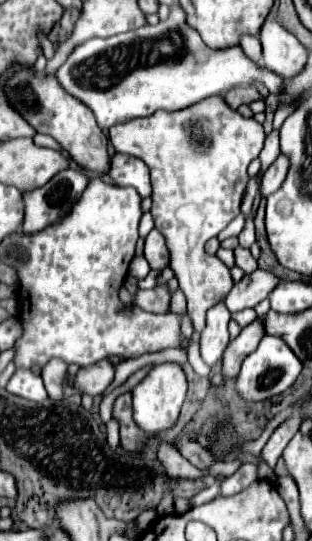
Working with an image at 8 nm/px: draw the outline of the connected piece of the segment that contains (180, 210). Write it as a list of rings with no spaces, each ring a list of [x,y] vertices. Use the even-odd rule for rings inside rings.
[[[218,95],[180,111],[156,111],[146,119],[134,119],[110,127],[110,141],[116,153],[138,157],[150,167],[154,201],[150,213],[154,217],[156,229],[164,233],[170,247],[170,269],[176,273],[180,289],[188,299],[188,317],[196,333],[202,333],[202,327],[206,327],[206,311],[214,307],[214,303],[218,303],[234,285],[230,269],[216,255],[208,255],[204,251],[204,243],[210,237],[216,237],[222,229],[226,229],[226,225],[240,213],[246,185],[250,181],[246,169],[250,161],[260,155],[264,139],[266,135],[258,121],[242,117],[238,111],[230,109]]]

